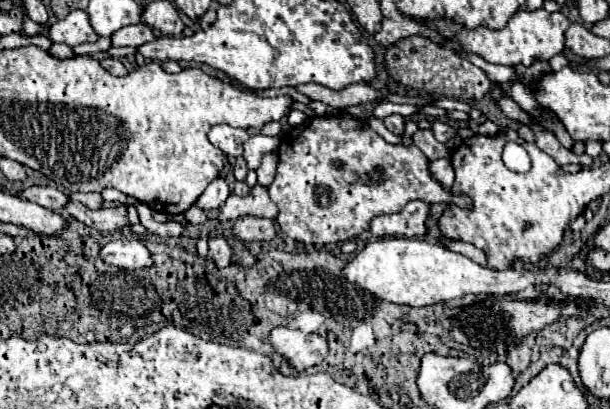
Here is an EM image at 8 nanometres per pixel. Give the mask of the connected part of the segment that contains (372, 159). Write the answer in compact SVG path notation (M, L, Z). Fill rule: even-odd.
M315 116L301 126L291 128L279 146L279 164L273 184L269 186L271 200L279 206L277 222L281 230L303 244L337 244L357 238L369 228L369 222L379 214L399 212L411 200L459 204L471 208L467 196L451 196L447 188L437 184L429 172L429 160L417 146L391 146L375 130L361 128L357 118L343 116Z

